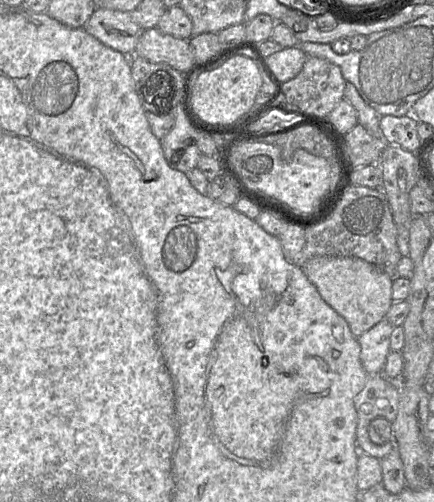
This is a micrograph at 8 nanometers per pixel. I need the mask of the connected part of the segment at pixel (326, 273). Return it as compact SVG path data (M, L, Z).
M315 256L301 268L325 302L344 317L356 338L381 321L393 303L393 278L359 257Z

